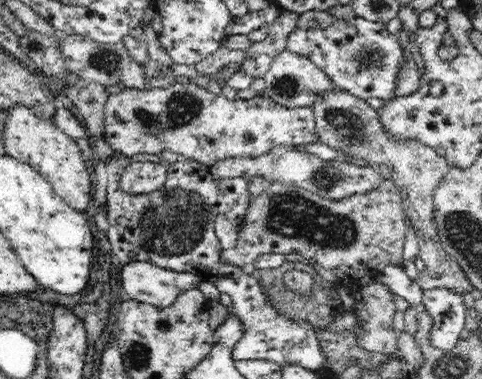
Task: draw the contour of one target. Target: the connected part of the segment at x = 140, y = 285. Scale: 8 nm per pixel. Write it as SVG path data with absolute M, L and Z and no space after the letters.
M148 262L126 263L122 272L122 296L158 310L172 306L187 290L198 289L201 281L194 275L174 271Z

